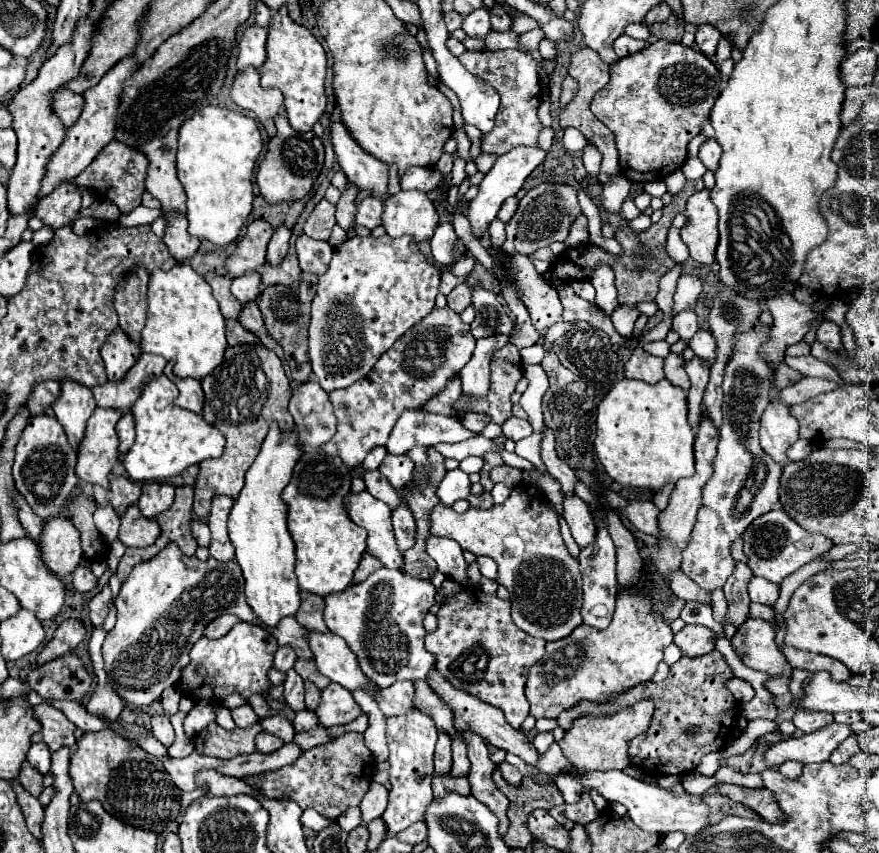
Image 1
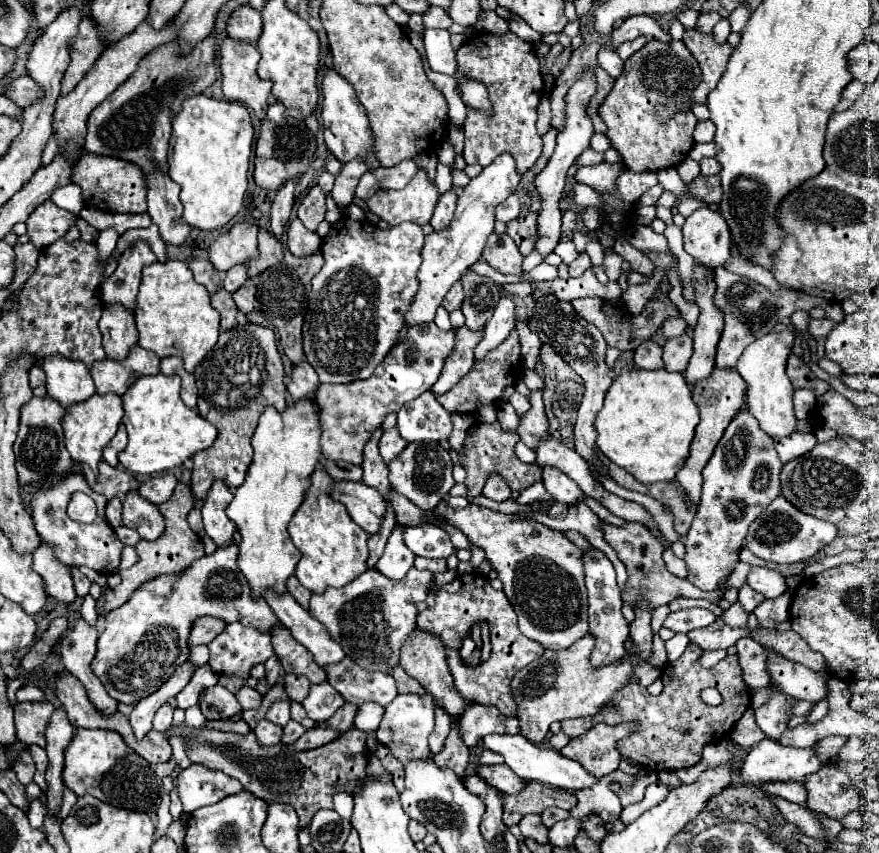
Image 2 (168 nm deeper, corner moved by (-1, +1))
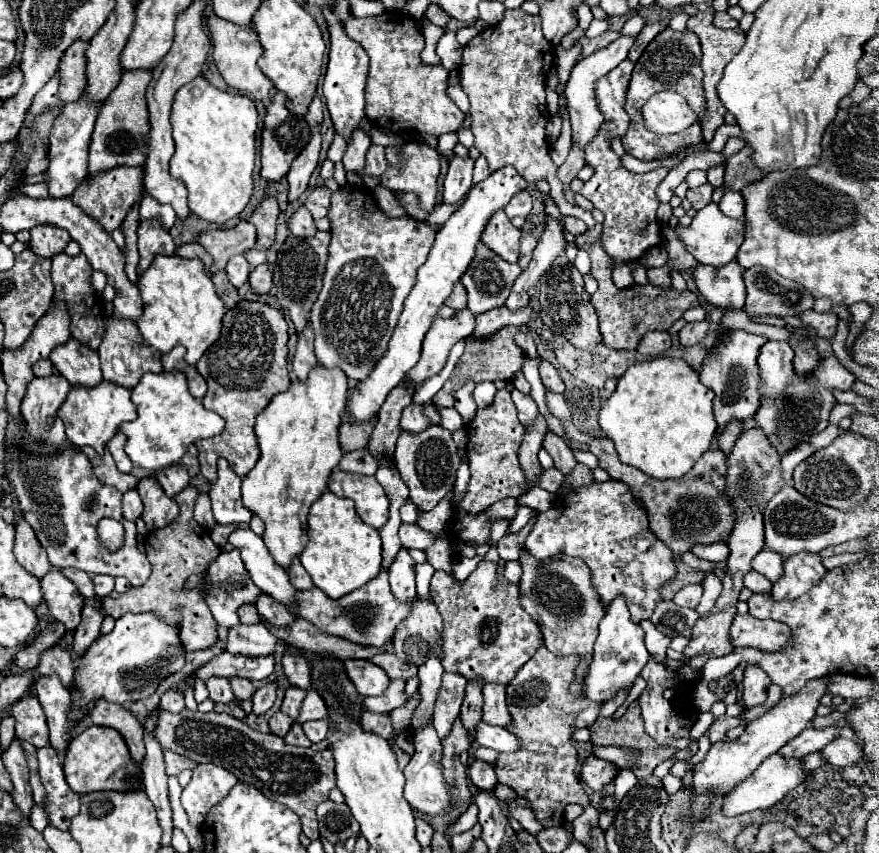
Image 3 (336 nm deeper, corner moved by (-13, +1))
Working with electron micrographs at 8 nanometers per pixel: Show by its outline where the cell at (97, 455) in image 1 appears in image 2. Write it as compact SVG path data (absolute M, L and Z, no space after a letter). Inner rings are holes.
M94 394L94 398L86 400L82 404L70 406L66 410L62 422L64 422L64 438L66 438L64 444L66 444L72 460L78 464L88 464L96 472L98 462L102 462L102 450L114 438L122 416L124 416L122 398L114 396L114 394L106 394L106 396Z

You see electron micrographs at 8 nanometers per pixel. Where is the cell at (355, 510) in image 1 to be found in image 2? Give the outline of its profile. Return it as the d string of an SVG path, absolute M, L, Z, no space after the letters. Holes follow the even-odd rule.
M336 482L330 494L346 506L350 518L360 524L362 530L370 534L380 532L388 504L376 488L370 488L364 482Z

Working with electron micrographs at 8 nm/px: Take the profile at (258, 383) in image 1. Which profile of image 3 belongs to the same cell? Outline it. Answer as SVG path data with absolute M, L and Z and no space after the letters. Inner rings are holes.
M240 300L234 308L226 310L222 318L220 338L202 354L196 370L208 382L208 392L202 404L214 410L226 420L224 432L218 436L196 440L200 472L214 482L216 480L216 460L226 458L238 476L246 476L260 458L258 440L254 434L254 420L268 400L290 386L288 378L288 324L284 312L268 306L264 302Z

